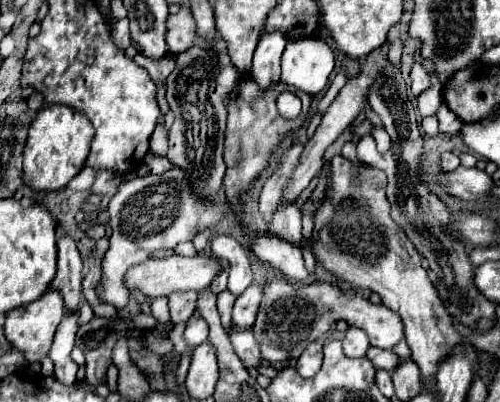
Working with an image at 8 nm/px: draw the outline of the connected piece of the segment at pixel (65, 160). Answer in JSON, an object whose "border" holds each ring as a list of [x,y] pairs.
{"border":[[[45,106],[29,126],[29,138],[23,152],[23,182],[35,192],[55,192],[65,188],[85,166],[91,140],[93,126],[83,114],[67,106]]]}

